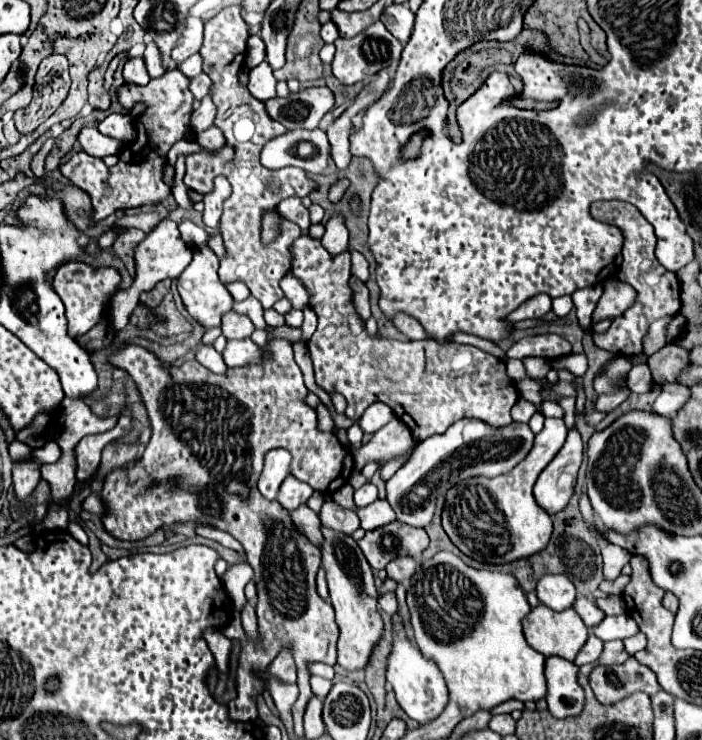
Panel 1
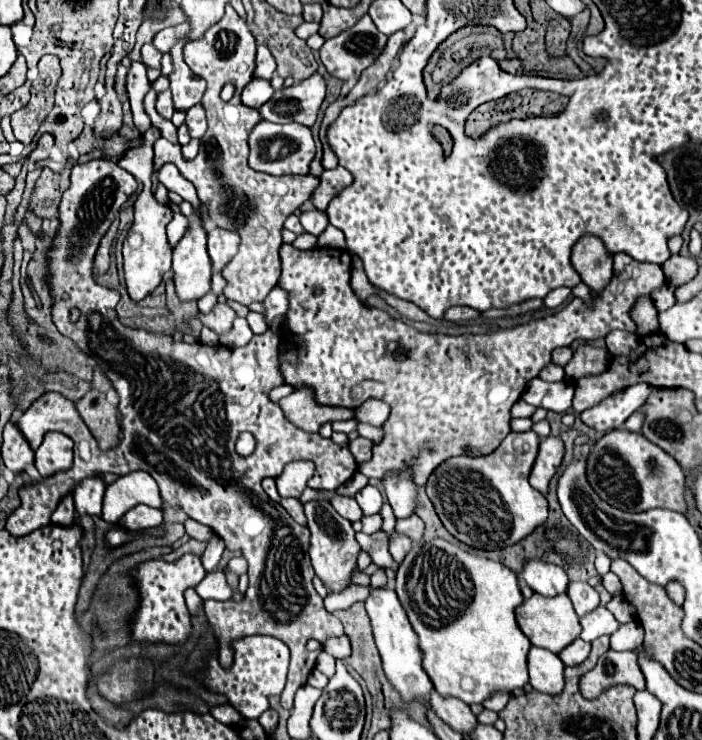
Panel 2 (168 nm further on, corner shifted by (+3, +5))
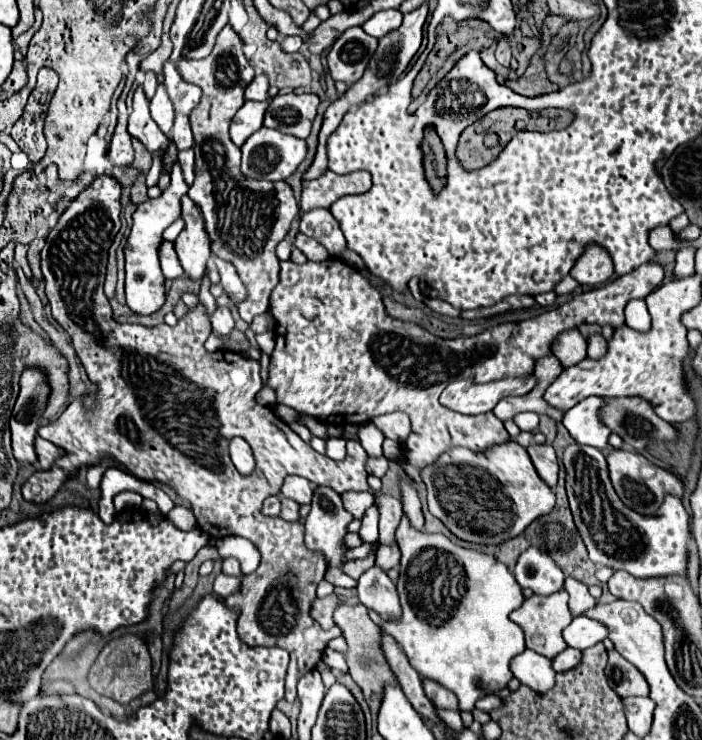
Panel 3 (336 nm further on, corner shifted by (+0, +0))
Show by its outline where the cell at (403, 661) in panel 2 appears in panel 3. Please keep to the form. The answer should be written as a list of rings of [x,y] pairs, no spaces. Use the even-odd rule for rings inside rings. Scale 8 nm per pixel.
[[[377,565],[369,567],[359,577],[357,591],[359,591],[361,603],[365,607],[377,611],[383,619],[401,615],[401,607],[397,601],[397,589],[381,567],[377,567]]]

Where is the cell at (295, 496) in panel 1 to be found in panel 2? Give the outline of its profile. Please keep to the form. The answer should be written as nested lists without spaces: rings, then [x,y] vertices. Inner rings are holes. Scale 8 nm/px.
[[[290,462],[284,472],[276,478],[276,486],[278,486],[278,494],[282,498],[288,498],[288,496],[294,496],[294,498],[300,498],[300,494],[304,492],[308,480],[312,478],[314,474],[314,464],[310,462]]]

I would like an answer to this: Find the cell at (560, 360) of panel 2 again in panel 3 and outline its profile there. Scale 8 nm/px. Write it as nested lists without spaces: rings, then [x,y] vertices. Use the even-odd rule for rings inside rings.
[[[579,329],[563,331],[551,345],[551,353],[561,361],[563,367],[577,365],[577,361],[583,361],[587,357],[587,341],[579,333]]]

